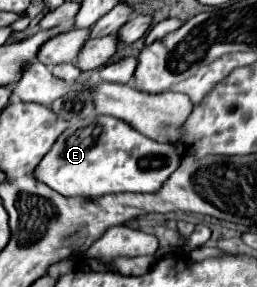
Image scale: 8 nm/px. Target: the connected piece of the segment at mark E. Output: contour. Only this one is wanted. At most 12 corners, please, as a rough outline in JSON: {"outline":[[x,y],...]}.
{"outline":[[118,118],[58,136],[34,180],[68,198],[156,192],[178,164]]}

